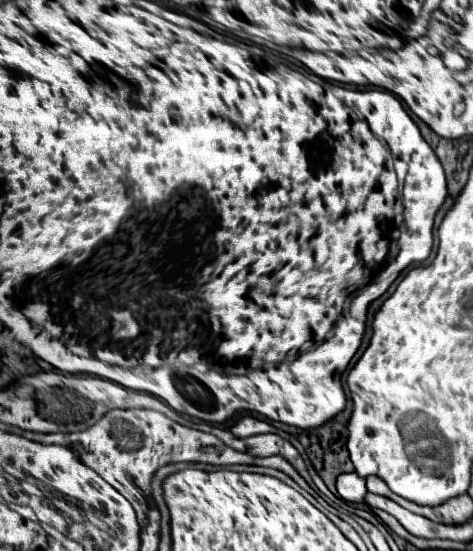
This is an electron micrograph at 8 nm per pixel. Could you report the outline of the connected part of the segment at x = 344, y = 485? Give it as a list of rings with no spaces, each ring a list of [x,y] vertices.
[[[343,473],[337,477],[337,493],[349,503],[361,503],[367,493],[365,479],[357,473]]]

